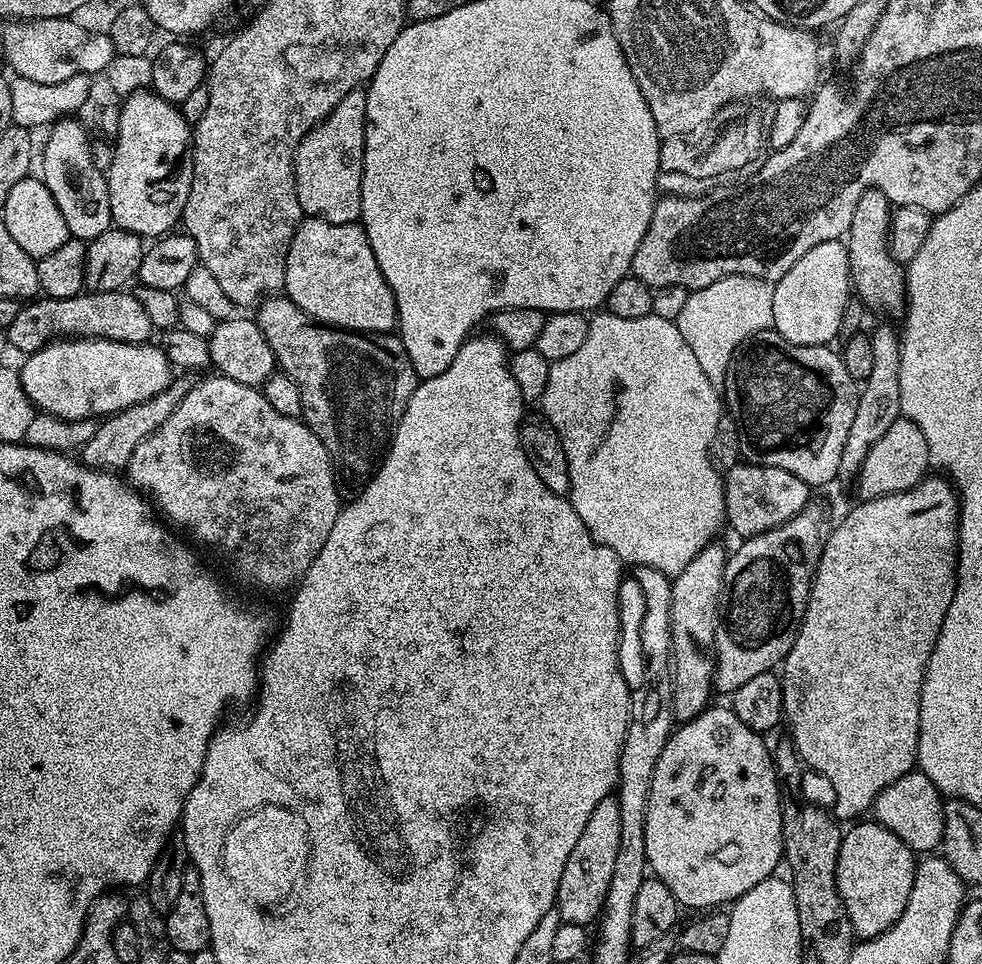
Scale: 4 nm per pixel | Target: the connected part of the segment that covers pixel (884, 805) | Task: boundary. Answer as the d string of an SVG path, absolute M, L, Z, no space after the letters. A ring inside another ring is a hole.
M919 770L908 772L898 782L884 788L873 804L872 814L877 823L898 834L898 838L902 838L913 853L935 851L944 839L944 798L930 778L926 778Z

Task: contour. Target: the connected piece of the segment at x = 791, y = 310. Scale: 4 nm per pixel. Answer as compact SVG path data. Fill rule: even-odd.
M839 239L814 246L783 275L782 279L775 281L773 288L773 331L776 331L780 337L786 338L788 342L793 342L794 345L826 346L833 343L832 340L839 337L846 302L852 296L851 268L847 245Z

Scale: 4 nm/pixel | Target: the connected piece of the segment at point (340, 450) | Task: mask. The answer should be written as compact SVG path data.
M284 294L265 296L255 312L255 322L273 350L279 371L285 372L302 394L302 419L308 429L326 446L333 465L341 473L367 477L383 461L388 445L392 443L392 435L396 433L398 422L406 410L406 402L410 402L418 383L416 371L399 335L392 334L387 339L373 338L363 332L333 328L307 316Z

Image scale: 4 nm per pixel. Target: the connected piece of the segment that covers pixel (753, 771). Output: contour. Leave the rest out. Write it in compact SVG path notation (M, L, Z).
M709 706L697 714L693 720L685 720L673 731L672 737L662 750L662 758L658 758L658 766L654 766L654 782L650 782L650 802L646 810L646 858L648 868L655 879L670 886L670 894L674 894L677 905L684 908L706 908L726 900L733 901L747 893L758 882L767 880L782 864L784 854L784 827L782 826L782 810L779 784L776 781L773 753L769 745L764 745L765 737L761 733L750 730L746 722L742 722L733 714L731 707L715 708Z

